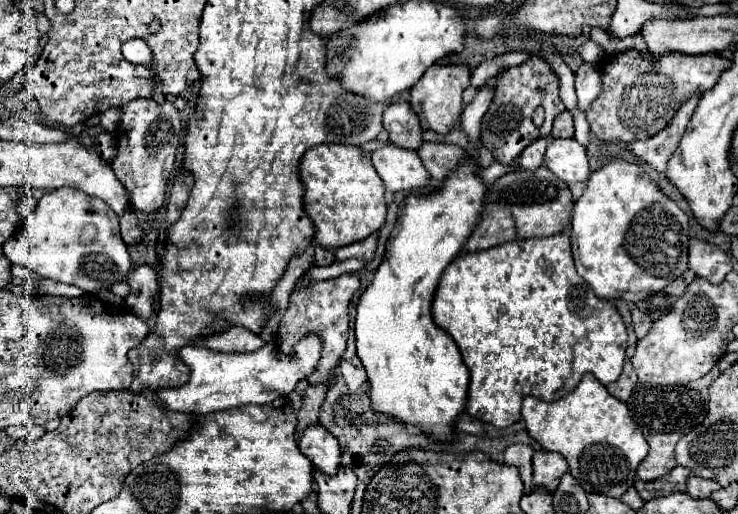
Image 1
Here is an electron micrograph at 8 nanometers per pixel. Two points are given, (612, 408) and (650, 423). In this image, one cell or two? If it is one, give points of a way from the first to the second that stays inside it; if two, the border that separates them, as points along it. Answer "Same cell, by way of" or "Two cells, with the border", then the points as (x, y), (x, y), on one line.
Two cells, with the border (626, 402), (633, 421), (640, 427), (649, 444), (647, 456), (637, 467), (636, 480)

